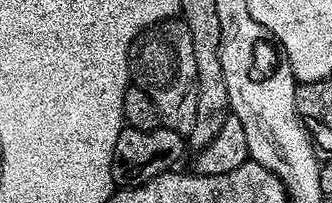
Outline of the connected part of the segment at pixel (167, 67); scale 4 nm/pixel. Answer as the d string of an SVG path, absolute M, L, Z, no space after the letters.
M161 20L138 35L129 50L129 78L155 102L162 125L188 137L195 126L195 109L199 107L199 78L195 74L195 45L184 20Z

